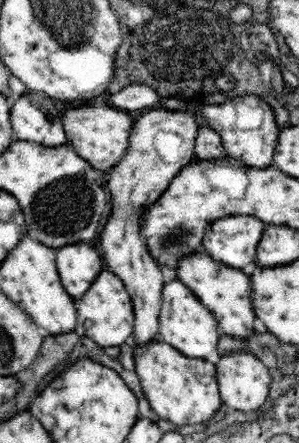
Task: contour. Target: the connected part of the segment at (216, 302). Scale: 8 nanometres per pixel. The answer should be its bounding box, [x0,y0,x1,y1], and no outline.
[176,250,256,341]

